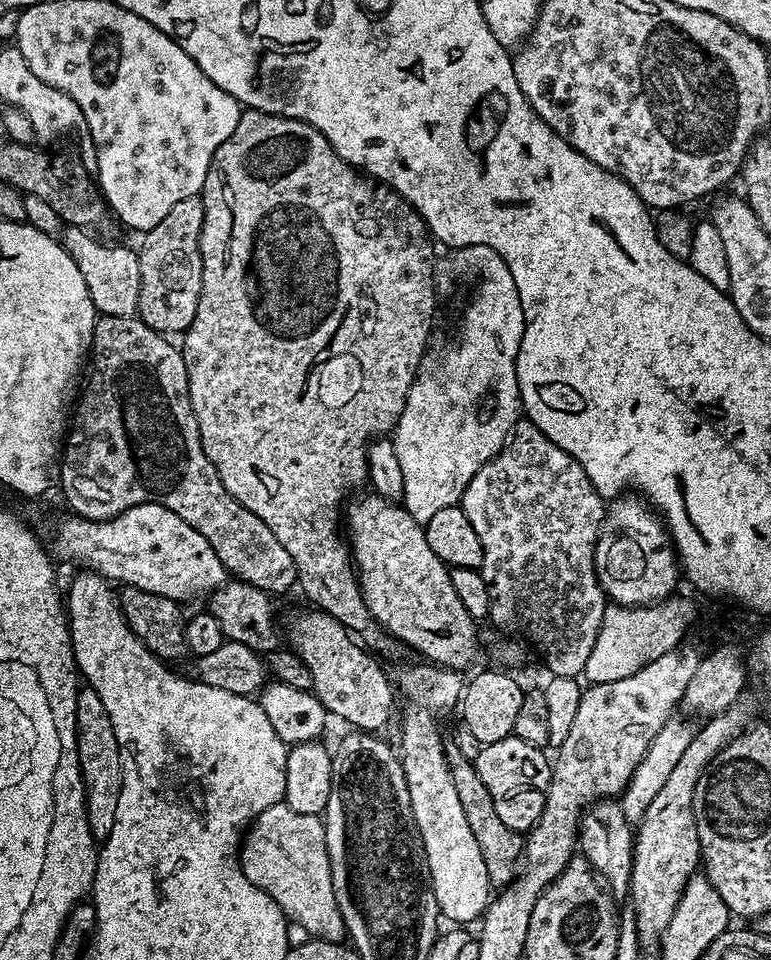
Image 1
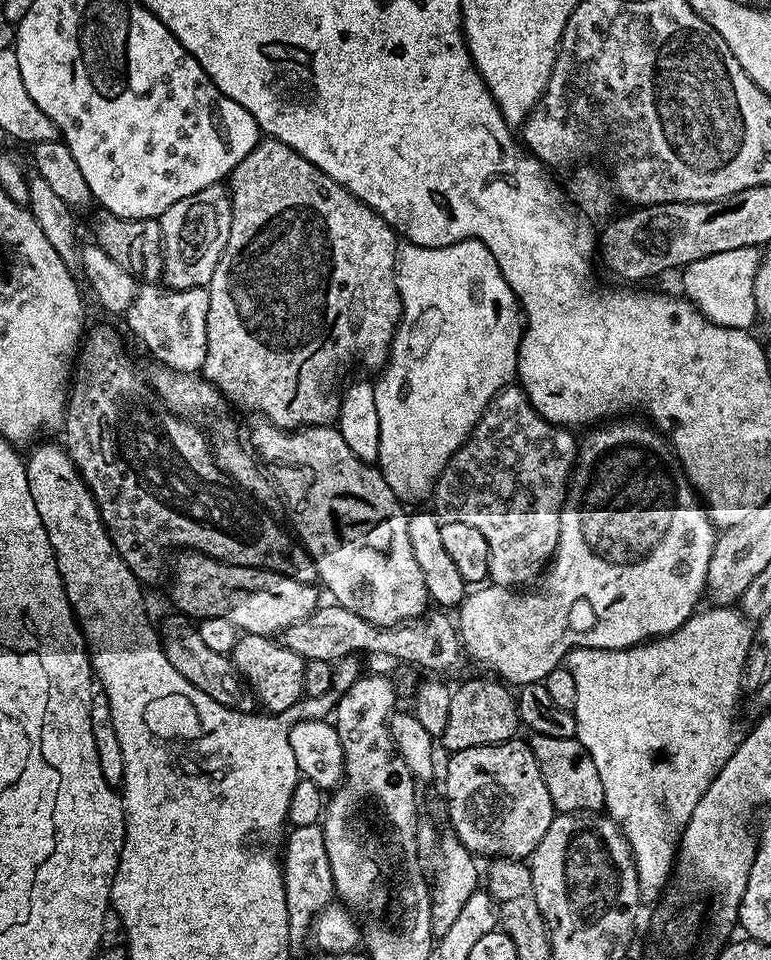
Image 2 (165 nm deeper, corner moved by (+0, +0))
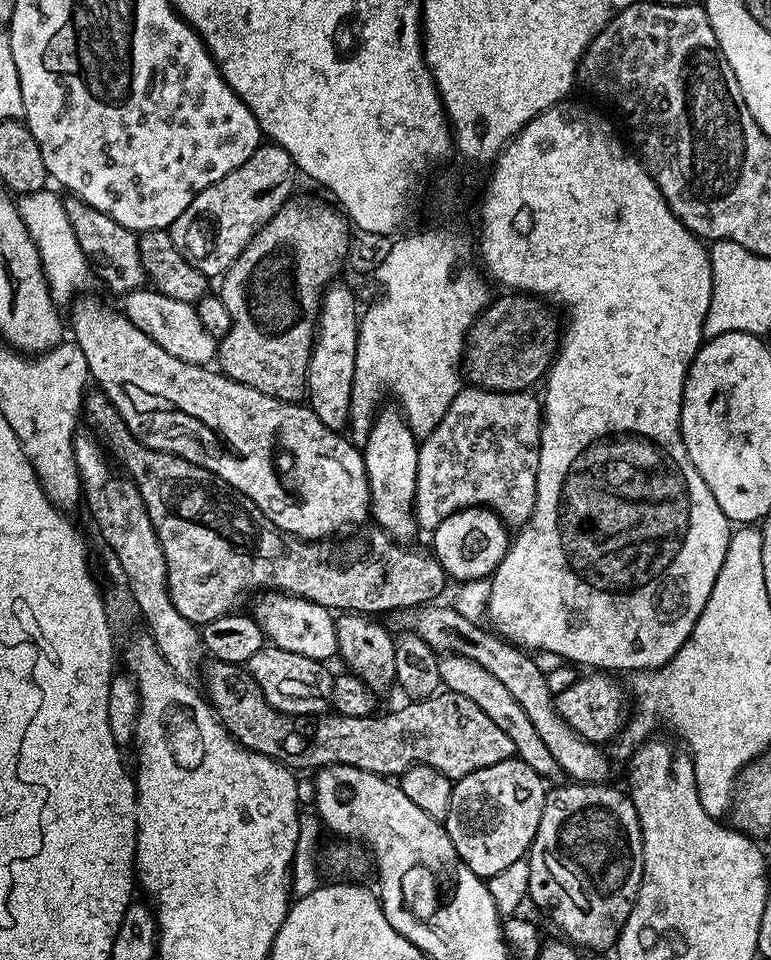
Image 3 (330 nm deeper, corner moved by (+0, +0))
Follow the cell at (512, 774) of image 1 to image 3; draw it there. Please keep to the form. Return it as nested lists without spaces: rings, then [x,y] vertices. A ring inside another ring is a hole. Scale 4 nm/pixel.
[[[518,758],[506,762],[494,762],[494,766],[482,766],[482,770],[474,770],[455,781],[450,794],[448,816],[442,821],[444,829],[450,834],[450,842],[454,842],[454,850],[482,878],[498,874],[498,870],[506,870],[506,866],[525,859],[528,849],[532,847],[538,822],[542,822],[542,810],[546,795],[546,780]]]

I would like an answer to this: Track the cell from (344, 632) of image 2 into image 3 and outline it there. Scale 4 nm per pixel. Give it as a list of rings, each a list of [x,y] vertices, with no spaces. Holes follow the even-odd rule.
[[[444,602],[422,604],[419,608],[413,608],[403,613],[403,627],[411,630],[432,647],[437,654],[452,653],[468,658],[478,663],[483,669],[494,674],[510,694],[514,694],[518,706],[526,710],[526,718],[530,718],[534,730],[550,750],[554,760],[558,762],[563,775],[569,781],[581,784],[602,784],[608,776],[608,756],[605,749],[598,744],[591,744],[589,740],[583,740],[576,730],[571,728],[556,709],[556,698],[548,685],[548,678],[538,668],[534,656],[517,645],[505,640],[495,631],[487,632],[475,620],[463,617],[454,606],[448,608]]]

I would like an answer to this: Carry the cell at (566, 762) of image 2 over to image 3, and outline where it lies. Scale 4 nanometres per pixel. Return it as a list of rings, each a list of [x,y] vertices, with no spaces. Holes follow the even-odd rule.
[[[445,653],[439,657],[439,676],[441,685],[447,691],[462,694],[462,698],[470,698],[470,702],[477,704],[481,710],[486,710],[486,715],[505,734],[510,734],[510,742],[514,742],[516,756],[522,762],[526,762],[526,766],[530,766],[538,775],[545,778],[561,775],[562,771],[558,762],[554,760],[550,750],[546,750],[546,745],[543,744],[542,738],[538,735],[538,730],[534,730],[530,718],[526,718],[526,710],[522,710],[522,706],[518,706],[514,694],[510,694],[510,690],[506,690],[506,686],[502,686],[502,682],[498,682],[498,678],[494,678],[494,674],[468,658]]]

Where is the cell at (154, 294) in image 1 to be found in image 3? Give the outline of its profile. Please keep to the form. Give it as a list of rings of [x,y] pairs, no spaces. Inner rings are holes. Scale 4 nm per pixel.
[[[271,142],[261,143],[242,166],[230,170],[226,178],[206,186],[178,214],[172,224],[170,235],[174,246],[190,262],[190,266],[198,269],[209,278],[223,277],[229,266],[242,254],[242,250],[252,240],[260,225],[267,222],[273,214],[293,199],[296,188],[298,169],[295,162],[282,150],[282,146]]]

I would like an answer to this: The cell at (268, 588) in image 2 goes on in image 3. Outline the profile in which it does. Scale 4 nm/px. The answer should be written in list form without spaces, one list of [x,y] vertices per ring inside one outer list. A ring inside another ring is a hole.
[[[275,590],[265,591],[260,598],[261,600],[250,608],[250,614],[274,646],[323,662],[337,655],[336,618],[331,609],[310,602],[308,599],[286,595]]]

